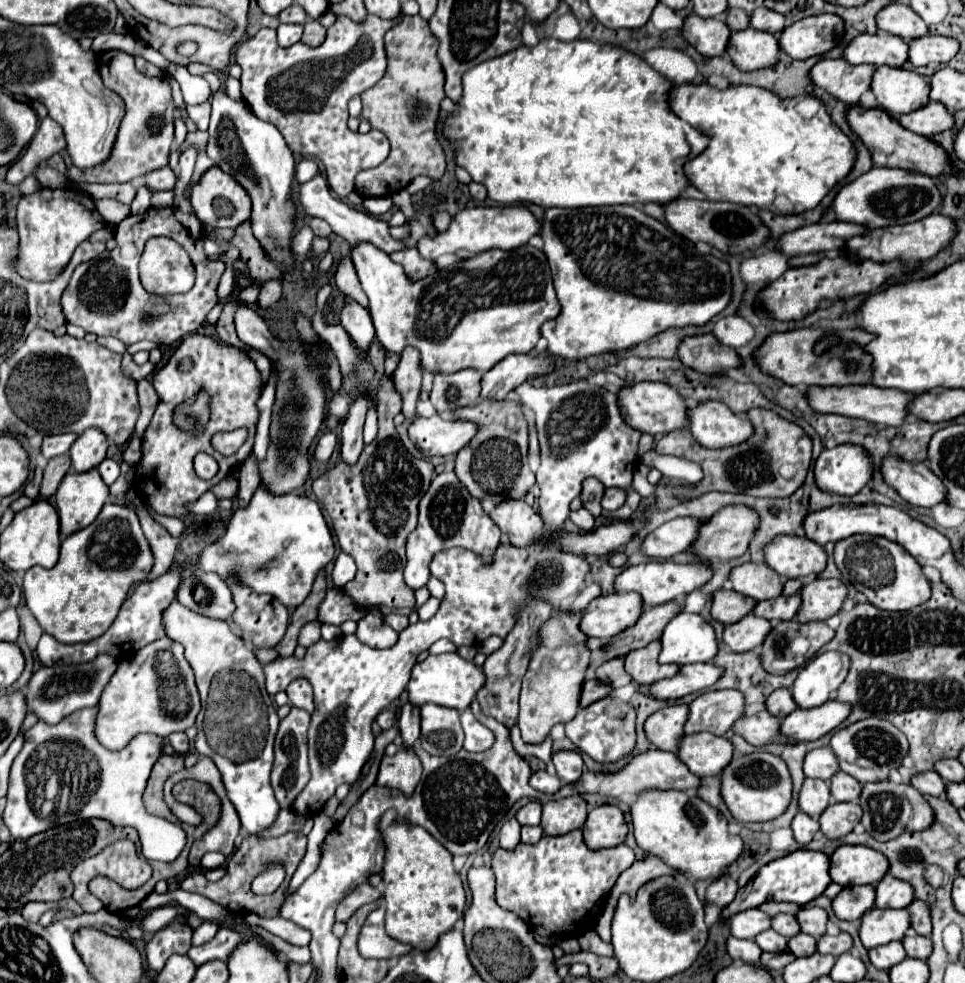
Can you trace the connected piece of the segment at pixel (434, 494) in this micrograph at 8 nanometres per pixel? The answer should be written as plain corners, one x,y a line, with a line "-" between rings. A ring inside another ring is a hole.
441,472
433,478
429,490
419,502
419,524
407,538
407,566
405,566
405,582
411,590
423,588
429,580
429,564
435,554
449,548
467,548
483,556
485,562
491,562
491,556
499,544
501,532
491,522
491,518
483,512
477,498
469,494
469,490
459,482
455,472

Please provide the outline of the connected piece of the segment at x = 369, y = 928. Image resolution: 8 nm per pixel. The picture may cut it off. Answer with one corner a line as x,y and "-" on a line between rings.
379,906
377,910
373,910
359,934
359,952
363,958
397,958
397,956
405,956
409,954
413,948
407,944
401,944
397,940
393,940
391,936
387,936
385,932
385,906

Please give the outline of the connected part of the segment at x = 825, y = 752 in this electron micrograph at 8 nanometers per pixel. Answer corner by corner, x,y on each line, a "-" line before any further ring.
815,748
803,760
803,772
807,778
821,778
827,782
837,770
837,758
831,748

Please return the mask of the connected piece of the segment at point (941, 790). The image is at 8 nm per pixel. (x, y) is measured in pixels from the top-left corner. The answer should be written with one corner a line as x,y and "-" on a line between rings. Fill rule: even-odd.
933,770
929,772
919,772
911,778
911,786
915,790
919,790
921,794
931,794
931,796
941,796
945,794
945,782
941,780
941,776

